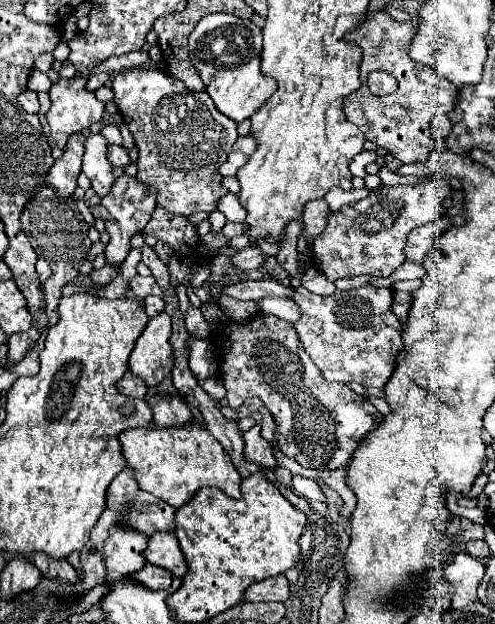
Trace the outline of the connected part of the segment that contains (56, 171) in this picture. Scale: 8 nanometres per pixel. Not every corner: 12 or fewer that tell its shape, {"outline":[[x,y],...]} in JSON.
{"outline":[[73,134],[47,172],[47,186],[71,198],[81,174],[85,136]]}

